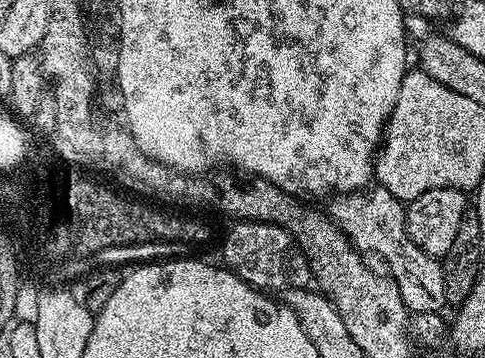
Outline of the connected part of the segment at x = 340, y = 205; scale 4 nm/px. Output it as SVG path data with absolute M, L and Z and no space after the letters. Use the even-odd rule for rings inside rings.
M379 184L358 190L355 194L337 194L329 202L332 203L326 206L328 217L339 224L341 232L353 246L363 247L369 255L372 253L374 257L384 261L383 269L392 281L398 284L398 292L402 292L402 300L413 315L445 309L444 267L441 259L432 258L426 252L422 252L418 244L414 244L406 225L408 212L405 203L386 192L386 188ZM364 226L372 227L364 234Z

